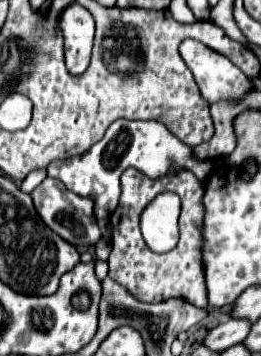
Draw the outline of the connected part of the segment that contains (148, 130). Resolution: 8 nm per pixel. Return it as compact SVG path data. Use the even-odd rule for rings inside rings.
M114 121L106 135L94 143L88 153L80 157L70 157L54 161L48 165L48 175L62 181L66 189L80 197L90 197L94 201L96 219L106 219L118 205L120 197L120 175L124 169L134 167L148 177L162 177L174 169L188 169L204 181L212 173L212 161L190 161L190 147L178 141L162 123L158 121Z

